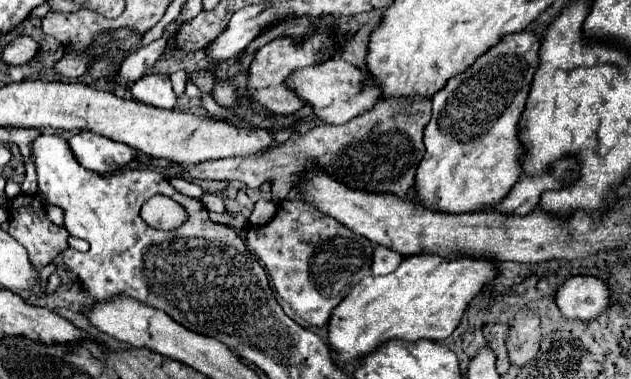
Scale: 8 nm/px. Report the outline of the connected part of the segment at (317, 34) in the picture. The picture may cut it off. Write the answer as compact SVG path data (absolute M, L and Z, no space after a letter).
M317 28L309 38L305 38L305 42L295 44L295 40L291 38L277 38L271 40L269 44L265 44L263 48L257 50L251 66L249 66L249 78L247 78L247 86L245 86L245 98L249 102L257 102L261 104L265 110L269 110L271 114L295 114L303 102L297 100L297 96L293 96L293 92L289 92L283 86L283 80L289 72L293 72L295 68L301 66L311 66L311 64L319 64L321 60L327 60L333 56L333 38L325 28Z

